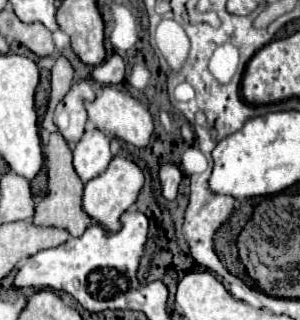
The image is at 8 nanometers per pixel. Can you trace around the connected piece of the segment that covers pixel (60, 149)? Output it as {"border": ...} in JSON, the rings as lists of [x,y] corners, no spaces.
{"border":[[[52,133],[48,145],[44,147],[44,155],[46,155],[46,167],[48,167],[48,195],[36,205],[34,225],[60,227],[60,229],[66,229],[72,237],[80,237],[90,227],[92,219],[82,209],[84,183],[74,171],[72,151],[60,133]]]}

